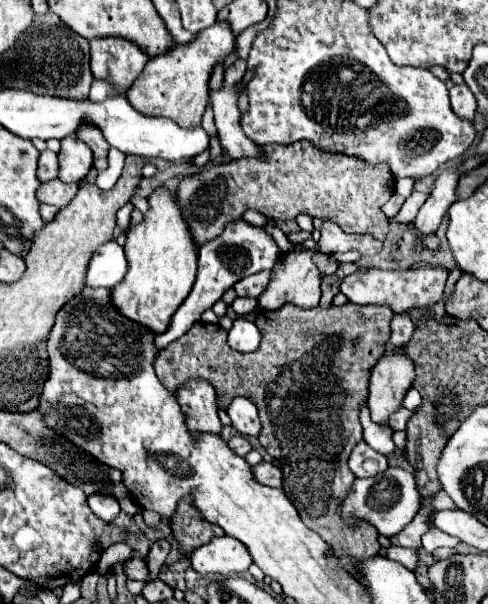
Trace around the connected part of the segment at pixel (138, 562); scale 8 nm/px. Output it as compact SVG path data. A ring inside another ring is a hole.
M129 559L123 563L125 575L129 579L139 579L139 581L149 581L149 569L143 559Z

